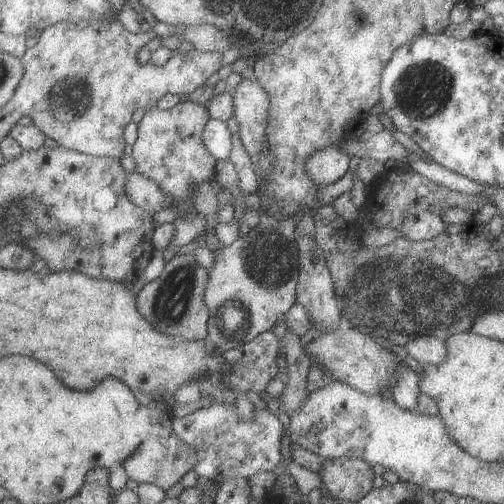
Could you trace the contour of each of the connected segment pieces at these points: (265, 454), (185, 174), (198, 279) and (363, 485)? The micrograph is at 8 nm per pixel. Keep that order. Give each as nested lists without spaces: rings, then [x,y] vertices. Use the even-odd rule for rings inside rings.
[[[220,402],[210,404],[209,408],[200,408],[182,418],[172,417],[174,432],[196,452],[197,461],[193,470],[200,480],[220,483],[230,478],[248,479],[262,470],[277,470],[283,458],[280,452],[284,434],[282,422],[268,406],[254,405],[252,415],[252,422],[244,421],[238,417],[236,403]]]
[[[190,100],[179,102],[170,109],[154,107],[148,109],[138,123],[137,139],[132,145],[132,158],[138,173],[144,174],[160,186],[168,198],[172,198],[172,207],[184,216],[182,220],[194,220],[198,216],[192,202],[192,192],[200,182],[215,180],[217,159],[206,150],[202,142],[202,133],[209,119],[208,109],[204,104]]]
[[[171,254],[167,256],[164,269],[158,278],[146,284],[136,296],[136,308],[152,328],[172,338],[207,340],[207,322],[210,318],[205,303],[208,271],[195,261],[194,254]]]
[[[321,458],[322,468],[318,476],[325,491],[338,500],[358,502],[366,496],[374,486],[375,473],[373,465],[360,459]]]

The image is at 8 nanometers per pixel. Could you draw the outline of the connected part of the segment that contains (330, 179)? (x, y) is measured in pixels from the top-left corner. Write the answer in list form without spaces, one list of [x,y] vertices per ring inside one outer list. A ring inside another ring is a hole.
[[[326,146],[310,154],[304,170],[319,187],[328,186],[340,180],[350,168],[350,155],[338,146]]]

